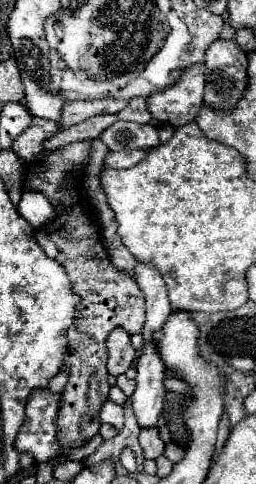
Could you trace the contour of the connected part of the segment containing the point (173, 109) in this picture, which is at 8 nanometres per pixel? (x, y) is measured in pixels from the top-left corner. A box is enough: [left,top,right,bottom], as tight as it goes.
[147,64,205,126]

